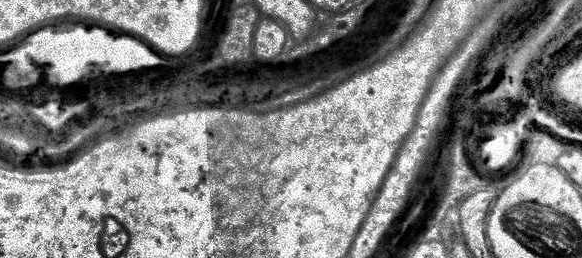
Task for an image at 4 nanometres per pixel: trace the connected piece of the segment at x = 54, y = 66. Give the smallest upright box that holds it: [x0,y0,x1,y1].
[22,19,173,83]

